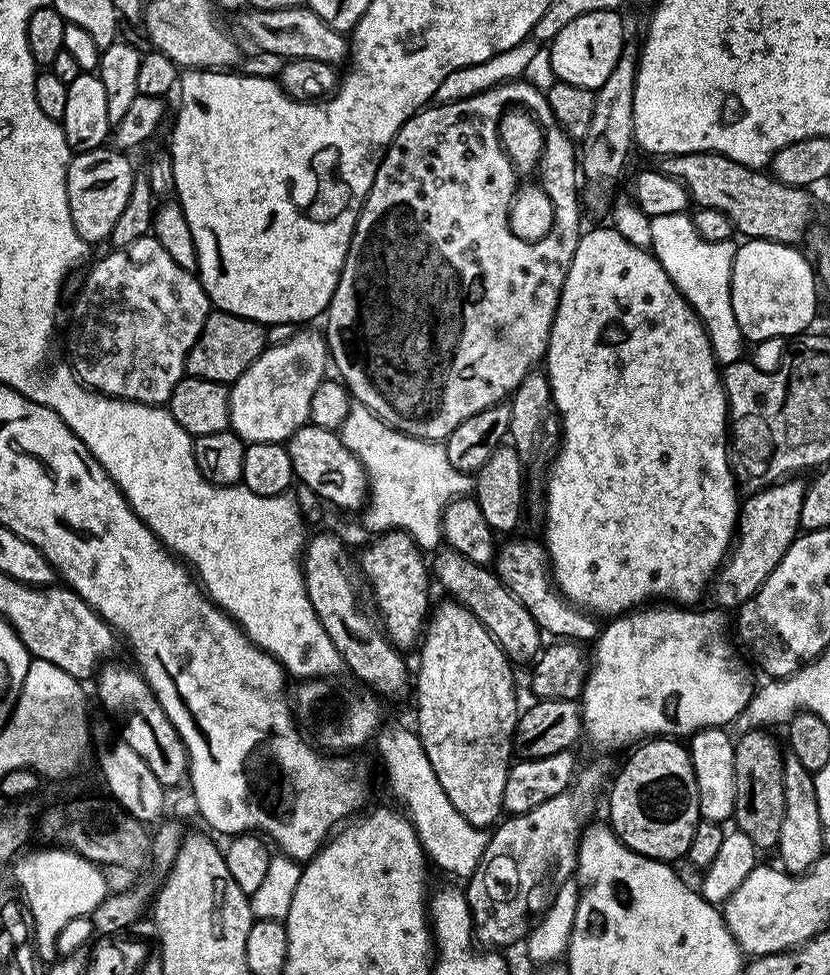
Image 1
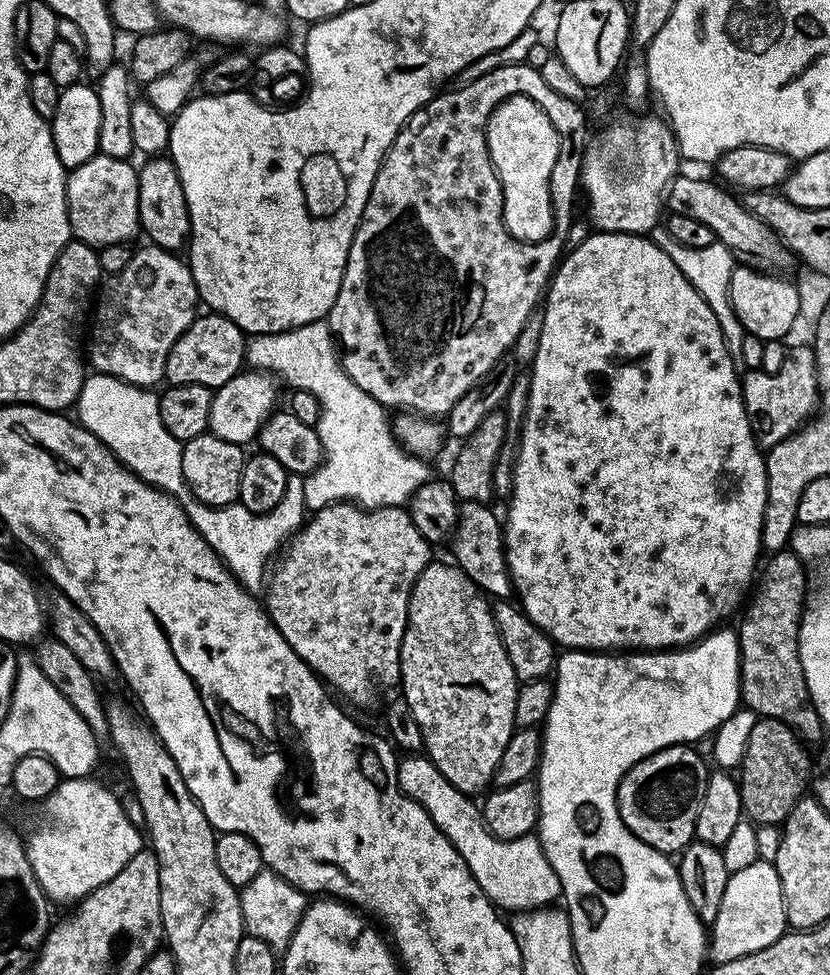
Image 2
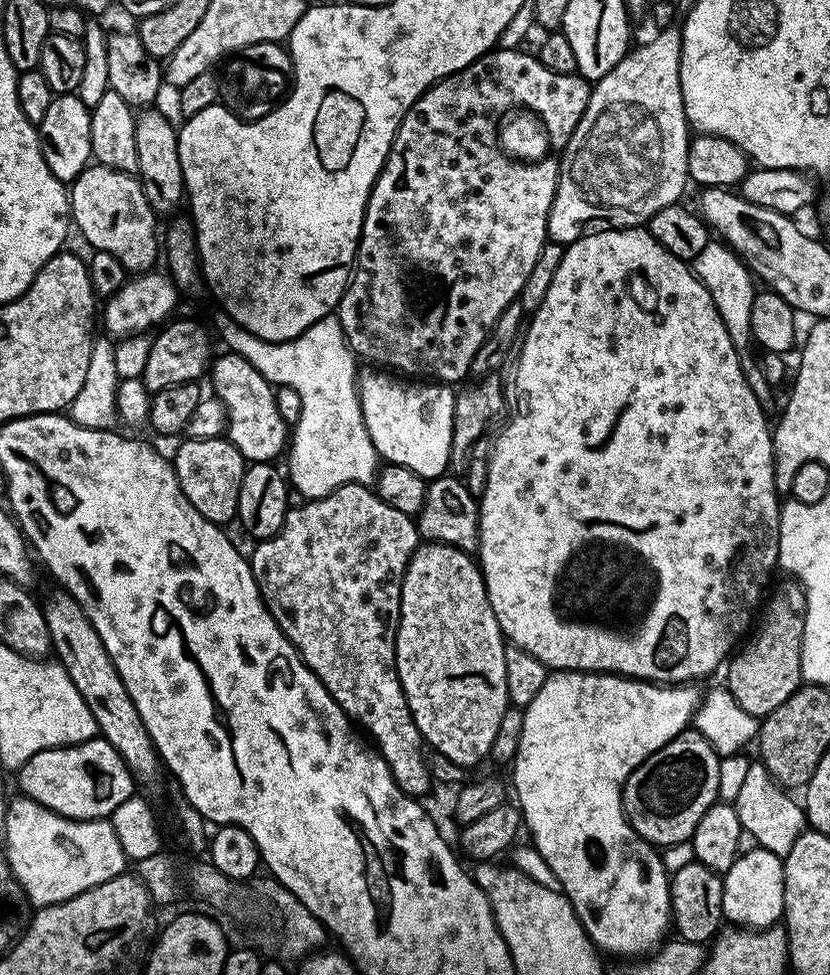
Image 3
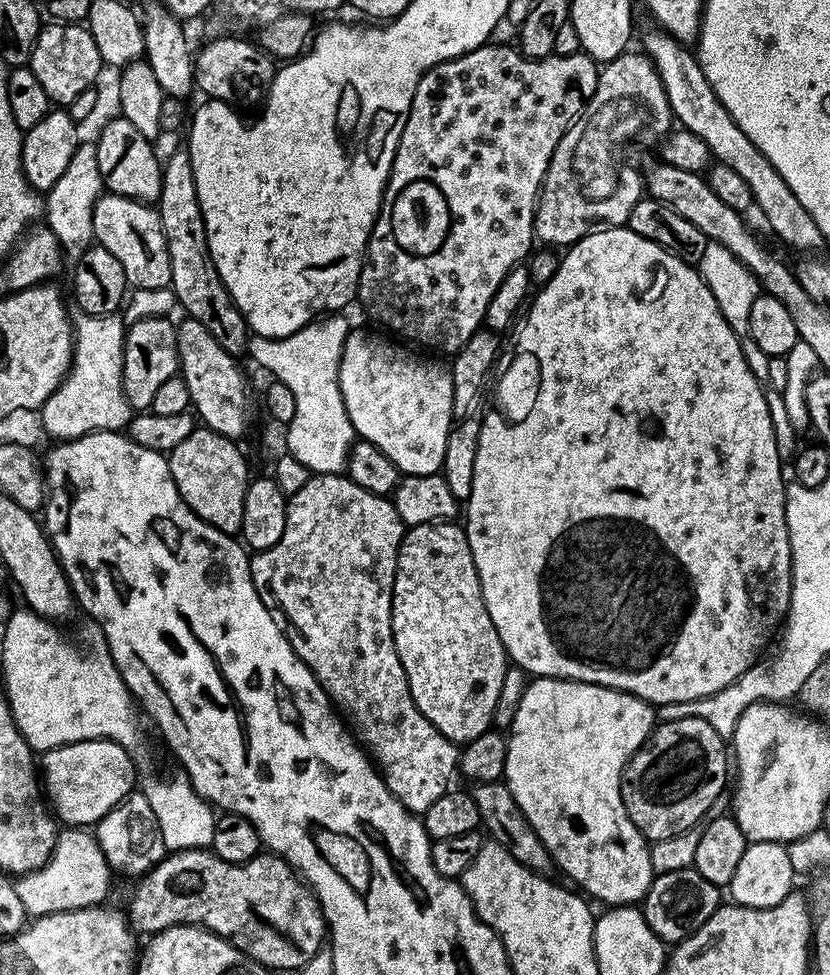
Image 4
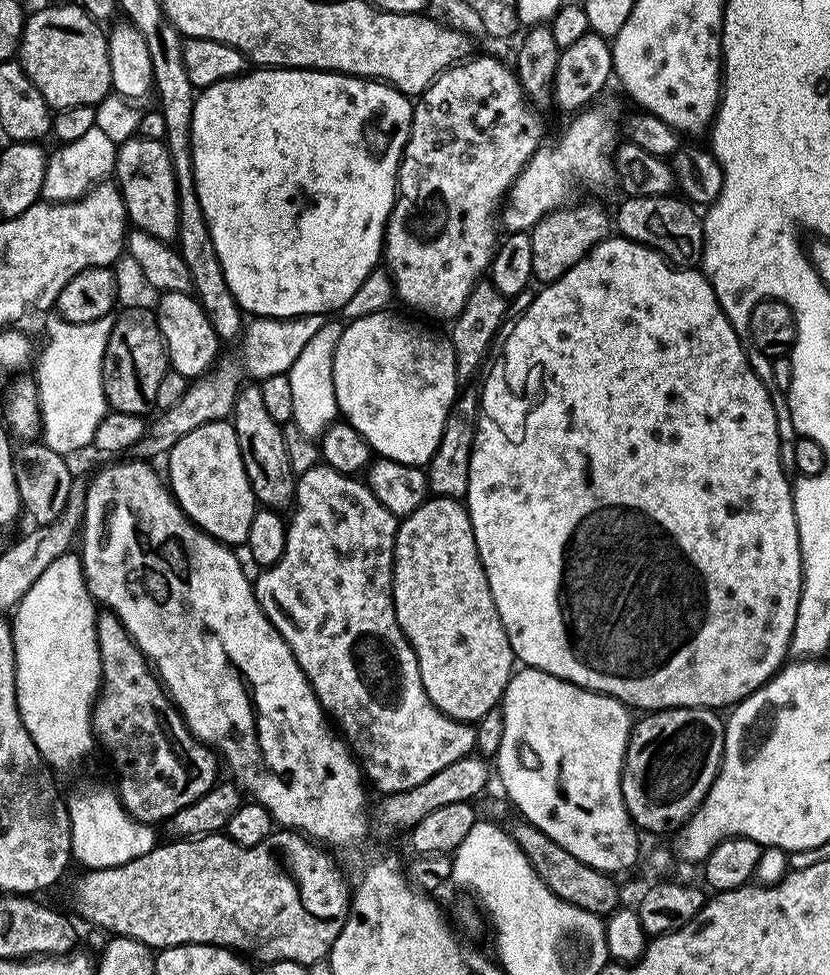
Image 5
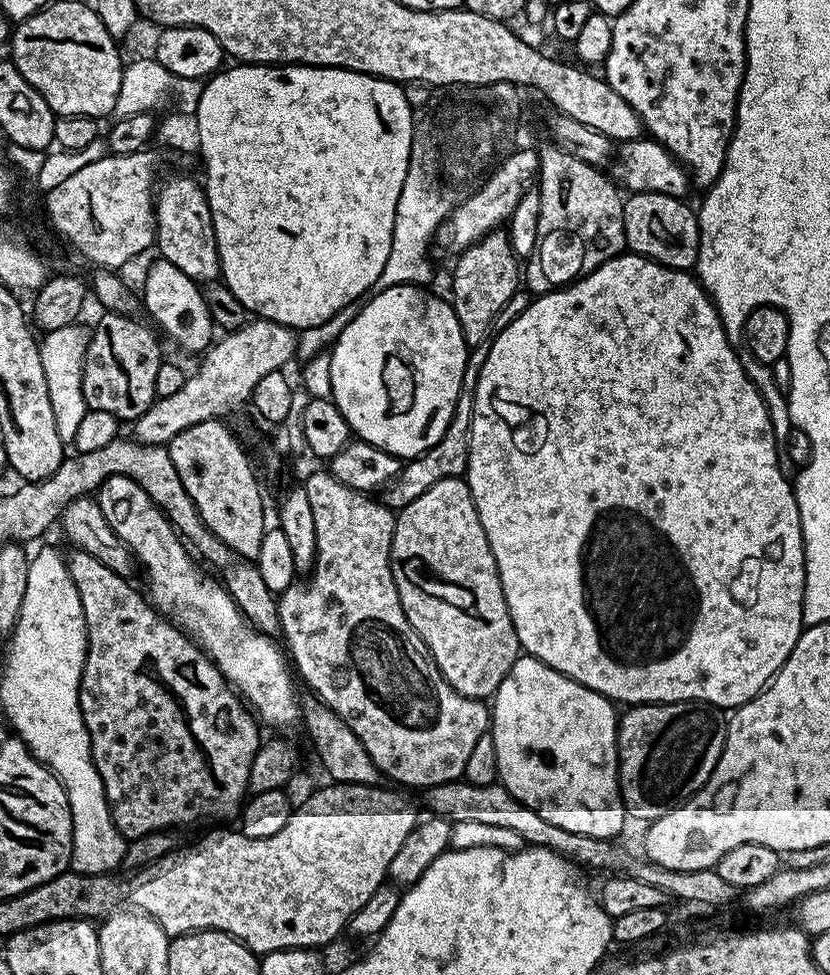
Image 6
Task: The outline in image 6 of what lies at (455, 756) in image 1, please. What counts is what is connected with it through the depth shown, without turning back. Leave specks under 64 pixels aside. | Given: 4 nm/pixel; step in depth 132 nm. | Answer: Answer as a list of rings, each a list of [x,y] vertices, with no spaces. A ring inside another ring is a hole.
[[[455,476],[434,482],[426,494],[418,494],[418,498],[399,509],[395,517],[392,577],[410,626],[414,626],[428,647],[432,661],[458,694],[475,700],[491,697],[498,690],[502,678],[506,678],[510,666],[520,659],[522,649],[506,606],[506,594],[502,594],[498,566],[494,562],[486,530],[482,530],[482,518],[478,518],[467,479]]]

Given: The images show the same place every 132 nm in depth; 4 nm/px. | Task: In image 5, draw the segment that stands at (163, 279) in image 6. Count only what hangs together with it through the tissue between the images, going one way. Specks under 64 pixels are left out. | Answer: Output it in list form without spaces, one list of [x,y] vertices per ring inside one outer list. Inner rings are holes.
[[[166,292],[159,299],[160,301],[154,304],[154,311],[164,339],[164,347],[168,349],[171,371],[189,378],[203,376],[216,364],[222,347],[222,341],[216,335],[214,326],[210,326],[210,318],[202,310],[195,295],[186,292]]]

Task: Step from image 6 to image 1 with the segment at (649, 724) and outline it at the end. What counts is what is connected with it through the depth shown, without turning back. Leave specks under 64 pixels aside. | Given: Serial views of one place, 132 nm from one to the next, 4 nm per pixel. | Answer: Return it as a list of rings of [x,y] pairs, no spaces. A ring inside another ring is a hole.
[[[648,738],[639,746],[633,747],[631,752],[632,757],[617,774],[616,781],[612,784],[612,793],[608,796],[607,819],[612,831],[627,848],[651,860],[676,862],[679,856],[680,859],[687,857],[694,830],[701,821],[698,782],[694,782],[694,766],[690,762],[687,747],[676,738]]]

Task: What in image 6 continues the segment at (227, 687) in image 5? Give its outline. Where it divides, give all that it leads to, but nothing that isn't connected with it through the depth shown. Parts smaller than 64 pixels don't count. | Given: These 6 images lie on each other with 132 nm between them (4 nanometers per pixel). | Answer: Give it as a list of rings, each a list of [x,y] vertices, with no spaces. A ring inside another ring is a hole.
[[[111,476],[109,480],[104,481],[104,483],[100,485],[98,489],[98,499],[100,501],[100,509],[102,510],[102,514],[106,514],[106,522],[110,522],[110,526],[114,530],[114,534],[118,534],[118,538],[122,538],[122,542],[128,547],[129,553],[131,553],[134,557],[135,563],[139,565],[139,567],[140,564],[144,567],[144,572],[148,575],[148,588],[146,587],[146,596],[152,607],[155,608],[156,611],[164,617],[164,619],[171,620],[172,623],[175,624],[185,636],[190,637],[193,642],[198,645],[198,647],[200,647],[200,649],[202,649],[202,651],[204,651],[204,653],[207,654],[213,662],[216,663],[218,670],[223,676],[226,677],[226,679],[228,679],[229,684],[231,684],[232,687],[236,689],[237,693],[239,693],[239,695],[247,701],[250,705],[251,711],[255,713],[255,715],[259,717],[265,725],[268,723],[272,728],[288,728],[295,722],[295,720],[297,723],[297,721],[301,719],[302,708],[298,703],[298,696],[296,700],[295,690],[292,689],[292,676],[288,673],[288,666],[290,670],[290,664],[288,660],[287,662],[284,661],[284,658],[286,659],[285,653],[280,653],[279,646],[275,644],[277,641],[273,639],[273,637],[264,636],[261,632],[257,632],[256,629],[253,628],[247,620],[245,620],[243,614],[240,612],[239,606],[232,601],[230,594],[226,591],[226,589],[224,589],[223,583],[221,583],[215,575],[212,575],[213,577],[207,576],[207,574],[199,568],[201,565],[194,559],[193,553],[186,547],[185,541],[181,539],[176,529],[173,528],[172,523],[168,520],[168,517],[165,516],[164,513],[152,503],[152,499],[148,497],[146,490],[142,490],[142,486],[138,486],[138,482],[134,482],[130,478],[126,478],[125,476]]]

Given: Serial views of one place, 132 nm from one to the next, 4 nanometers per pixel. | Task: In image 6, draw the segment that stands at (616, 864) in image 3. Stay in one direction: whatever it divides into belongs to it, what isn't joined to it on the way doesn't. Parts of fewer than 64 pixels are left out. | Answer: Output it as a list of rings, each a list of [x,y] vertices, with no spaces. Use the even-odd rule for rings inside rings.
[[[521,655],[520,659],[514,662],[514,666],[510,666],[506,678],[502,678],[502,682],[494,693],[494,699],[490,704],[490,735],[498,750],[499,783],[508,788],[510,794],[514,794],[514,798],[518,798],[518,802],[530,806],[530,810],[542,814],[542,818],[546,818],[546,822],[554,822],[554,826],[562,826],[562,830],[570,830],[570,834],[586,834],[590,838],[615,841],[616,835],[624,828],[626,813],[624,800],[620,796],[620,765],[616,758],[618,712],[612,708],[615,708],[613,701],[601,692],[595,692],[586,687],[585,684],[571,680],[566,674],[546,666],[540,660],[534,659],[533,656]]]

